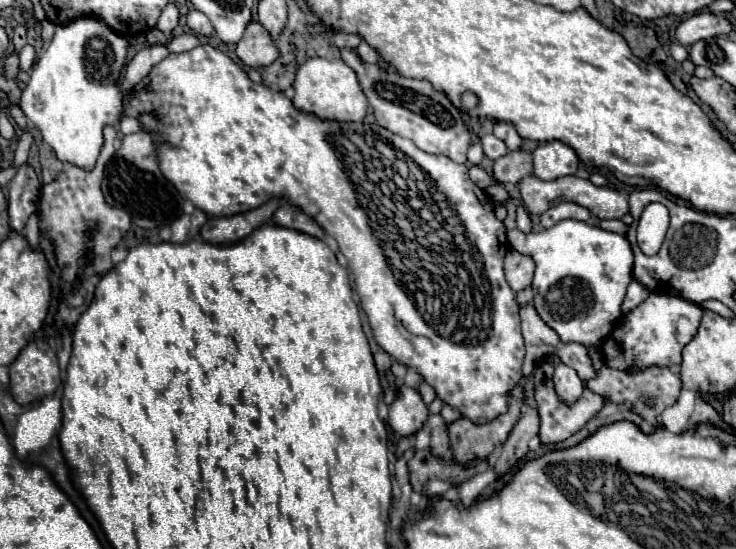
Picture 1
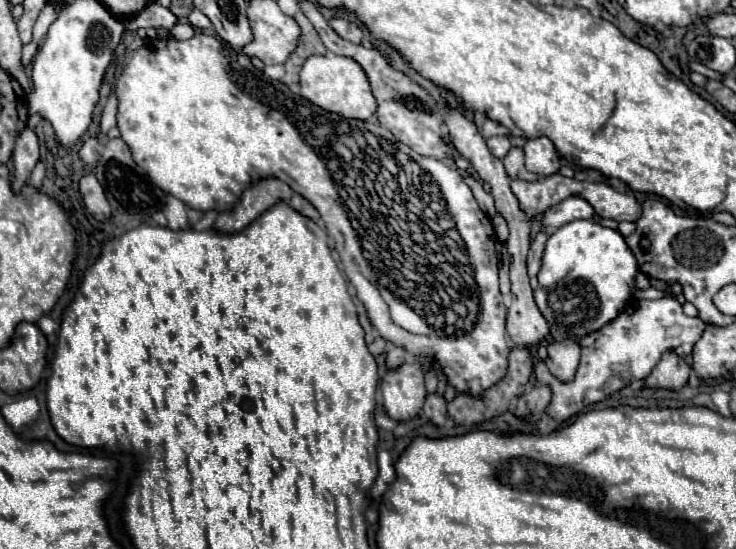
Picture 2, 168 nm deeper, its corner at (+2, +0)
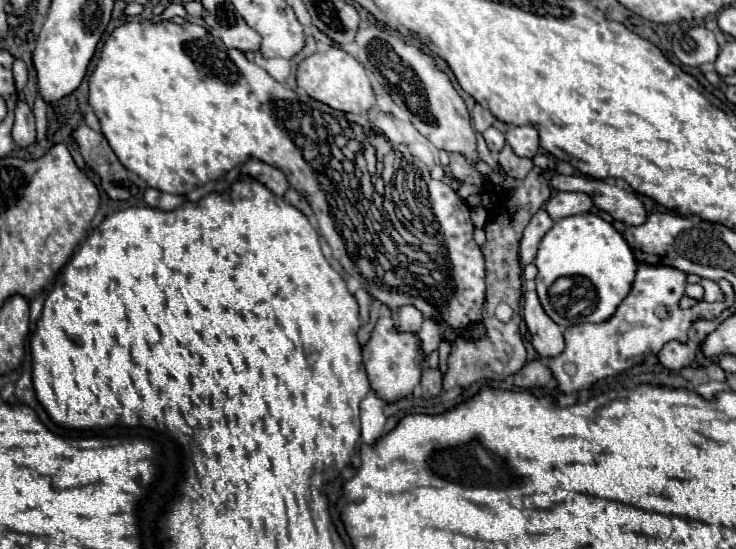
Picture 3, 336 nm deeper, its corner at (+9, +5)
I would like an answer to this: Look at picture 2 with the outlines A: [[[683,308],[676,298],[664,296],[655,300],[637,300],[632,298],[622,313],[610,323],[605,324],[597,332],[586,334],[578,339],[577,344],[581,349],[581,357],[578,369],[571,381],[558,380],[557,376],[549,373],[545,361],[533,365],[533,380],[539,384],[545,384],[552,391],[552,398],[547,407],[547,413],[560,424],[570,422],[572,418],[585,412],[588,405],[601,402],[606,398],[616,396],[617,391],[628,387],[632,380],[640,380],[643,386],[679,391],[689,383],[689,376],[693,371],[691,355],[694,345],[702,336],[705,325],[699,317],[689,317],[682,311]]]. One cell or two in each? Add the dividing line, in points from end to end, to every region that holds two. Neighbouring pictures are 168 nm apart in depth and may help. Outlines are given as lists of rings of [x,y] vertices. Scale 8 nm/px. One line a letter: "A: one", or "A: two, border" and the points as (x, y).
A: two, border (689, 358), (679, 355), (672, 348), (668, 348), (659, 357), (657, 363), (643, 382)

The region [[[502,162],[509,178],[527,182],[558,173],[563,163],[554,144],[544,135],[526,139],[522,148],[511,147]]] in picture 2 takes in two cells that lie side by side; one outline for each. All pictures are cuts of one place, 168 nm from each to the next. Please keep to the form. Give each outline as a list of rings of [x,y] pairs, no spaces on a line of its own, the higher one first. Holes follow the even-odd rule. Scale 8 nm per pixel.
[[[544,135],[526,139],[523,155],[528,171],[539,175],[540,178],[558,173],[563,163],[554,144]]]
[[[511,147],[511,150],[504,156],[502,162],[506,173],[511,179],[520,179],[527,182],[534,182],[540,179],[539,175],[533,174],[526,168],[523,147]]]

